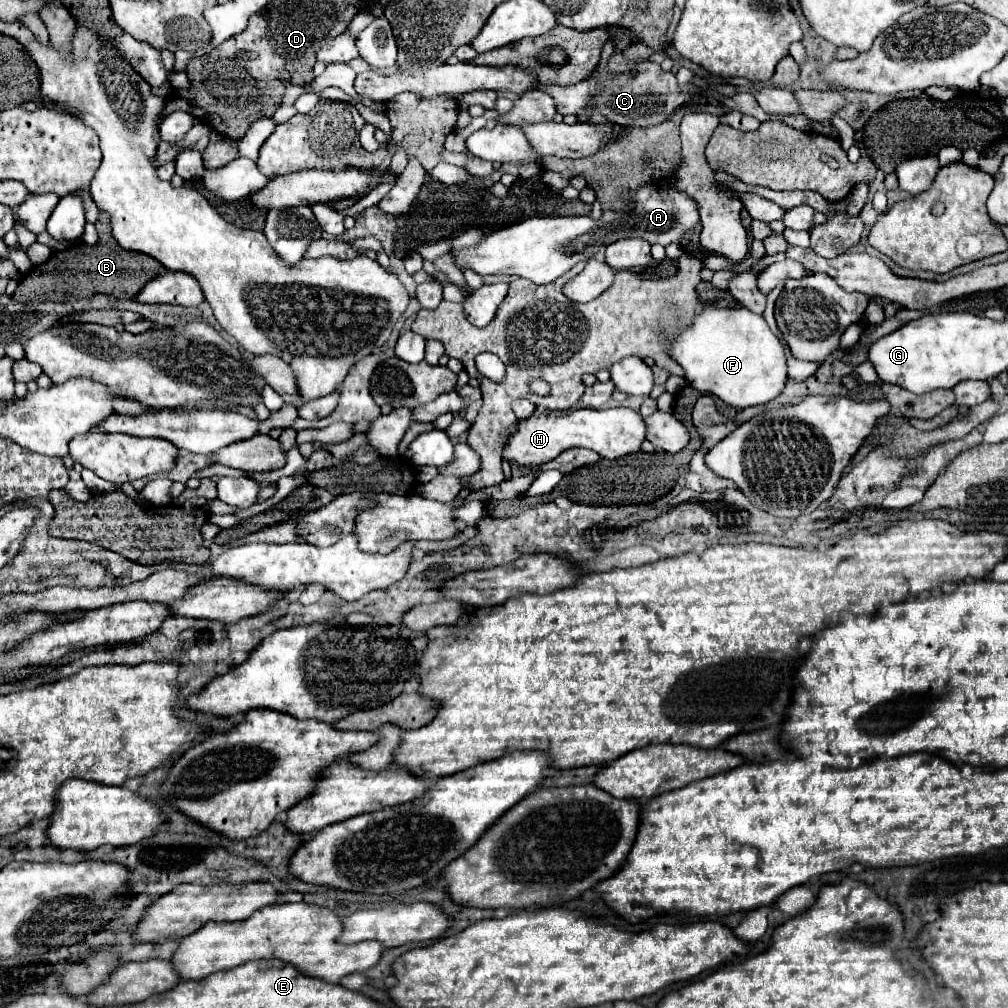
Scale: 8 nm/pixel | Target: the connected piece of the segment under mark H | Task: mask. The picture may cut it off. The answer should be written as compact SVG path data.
M580 408L568 414L540 414L530 416L518 422L518 432L504 448L504 458L516 462L524 468L550 462L560 452L568 448L590 448L598 452L601 458L615 460L640 452L642 442L646 440L646 422L644 418L630 408L606 408L606 410L588 410Z

